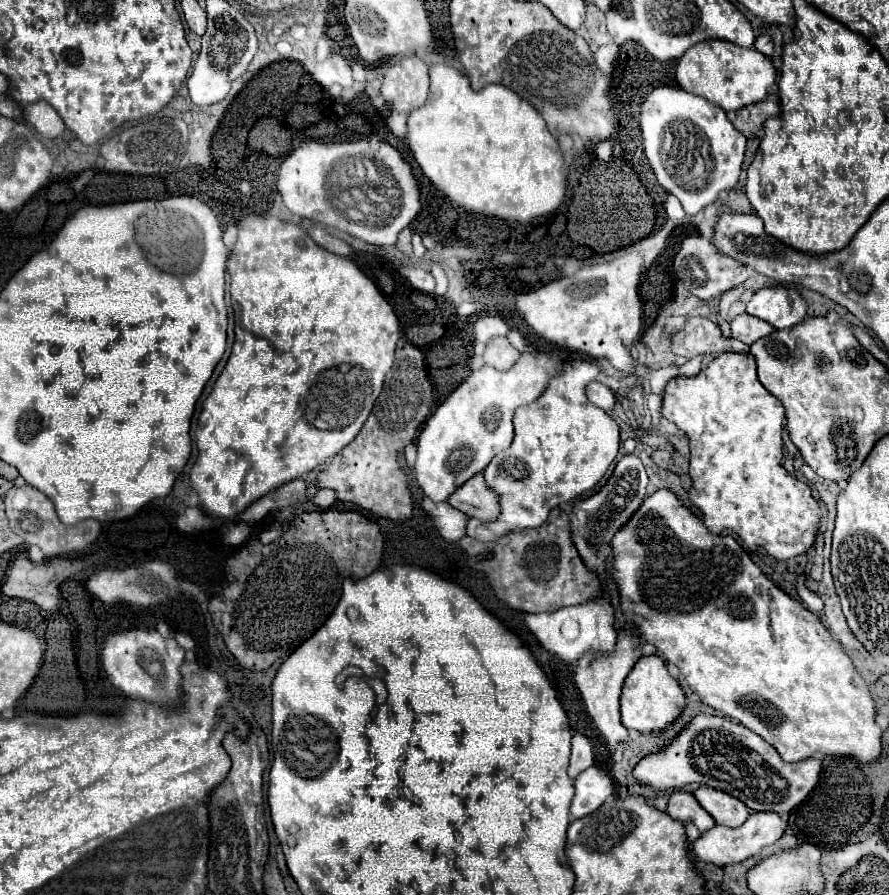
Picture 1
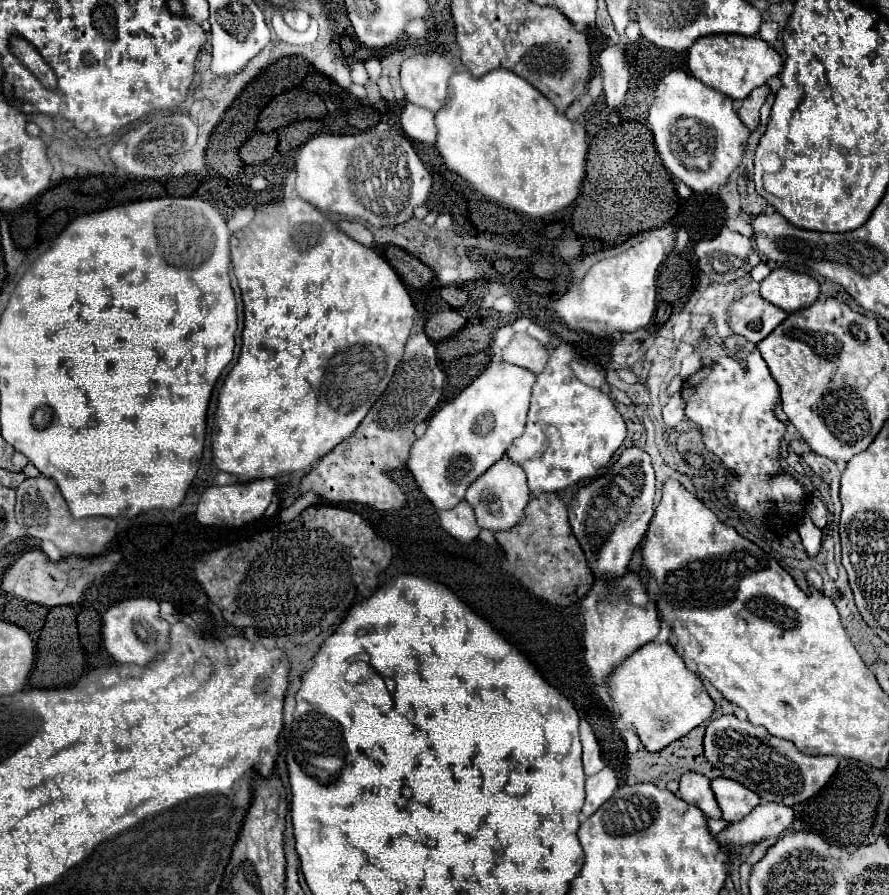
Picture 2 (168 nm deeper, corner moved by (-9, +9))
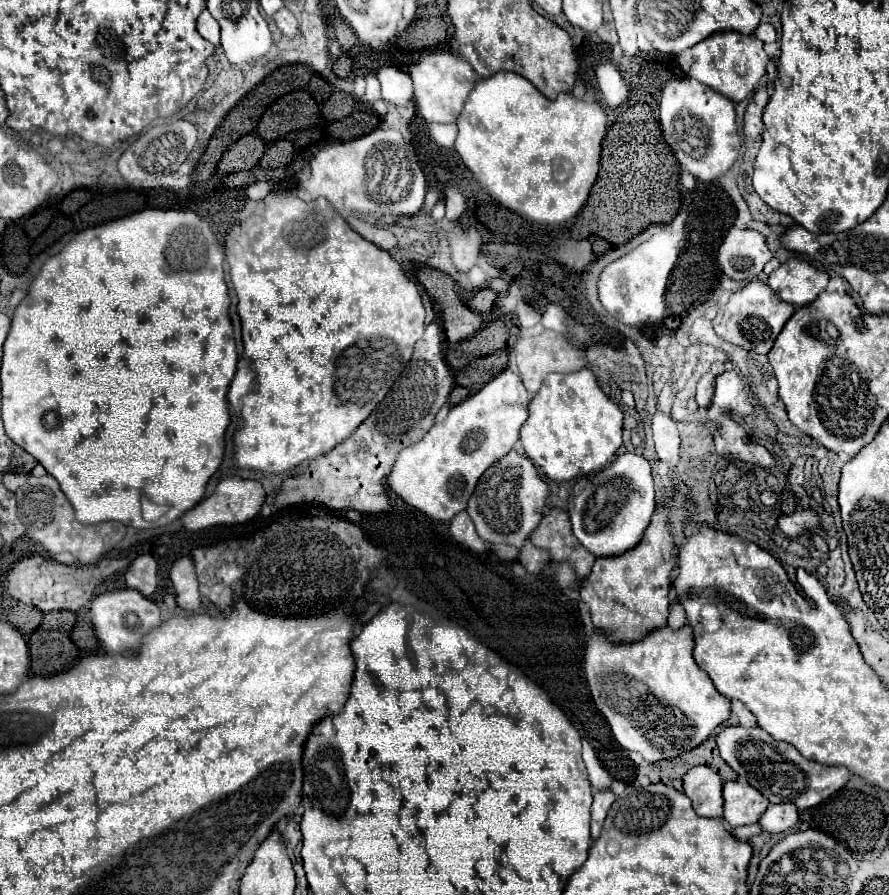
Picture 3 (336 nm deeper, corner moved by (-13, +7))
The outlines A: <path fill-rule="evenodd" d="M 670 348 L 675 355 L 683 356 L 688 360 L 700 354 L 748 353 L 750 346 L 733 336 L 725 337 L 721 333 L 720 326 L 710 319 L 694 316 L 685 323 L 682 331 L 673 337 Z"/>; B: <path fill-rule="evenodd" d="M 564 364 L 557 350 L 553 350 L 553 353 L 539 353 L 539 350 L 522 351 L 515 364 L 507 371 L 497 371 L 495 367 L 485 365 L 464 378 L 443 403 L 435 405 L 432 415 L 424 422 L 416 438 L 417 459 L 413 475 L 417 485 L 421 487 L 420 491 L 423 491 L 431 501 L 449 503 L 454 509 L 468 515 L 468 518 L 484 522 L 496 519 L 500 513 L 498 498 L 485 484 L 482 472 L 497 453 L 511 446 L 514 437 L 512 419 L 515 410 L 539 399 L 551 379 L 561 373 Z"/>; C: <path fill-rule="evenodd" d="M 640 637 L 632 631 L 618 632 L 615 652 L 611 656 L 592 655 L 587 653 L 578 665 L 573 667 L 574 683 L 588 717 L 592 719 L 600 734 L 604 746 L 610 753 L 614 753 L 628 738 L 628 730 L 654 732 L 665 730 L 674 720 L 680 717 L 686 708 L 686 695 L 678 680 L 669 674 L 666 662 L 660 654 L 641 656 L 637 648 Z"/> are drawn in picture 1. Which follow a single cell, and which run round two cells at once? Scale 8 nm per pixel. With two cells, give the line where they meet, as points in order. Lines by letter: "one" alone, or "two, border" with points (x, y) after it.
A: one
B: two, border (481, 472), (476, 472), (465, 480), (446, 499), (446, 502)
C: two, border (640, 655), (622, 682), (619, 701), (620, 722), (627, 730)

